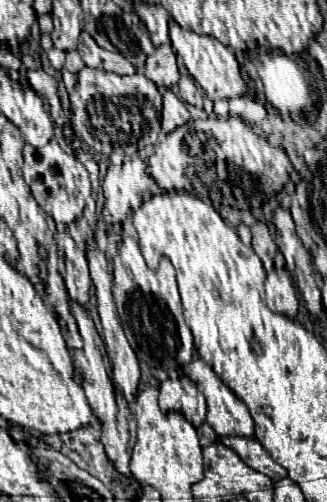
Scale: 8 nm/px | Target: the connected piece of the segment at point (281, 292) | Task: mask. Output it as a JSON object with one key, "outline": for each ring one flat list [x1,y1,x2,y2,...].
{"outline":[[280,251,275,257,274,271,268,273,266,281,266,305,270,311,294,319,298,313,300,297,294,279,285,267,285,259]]}

